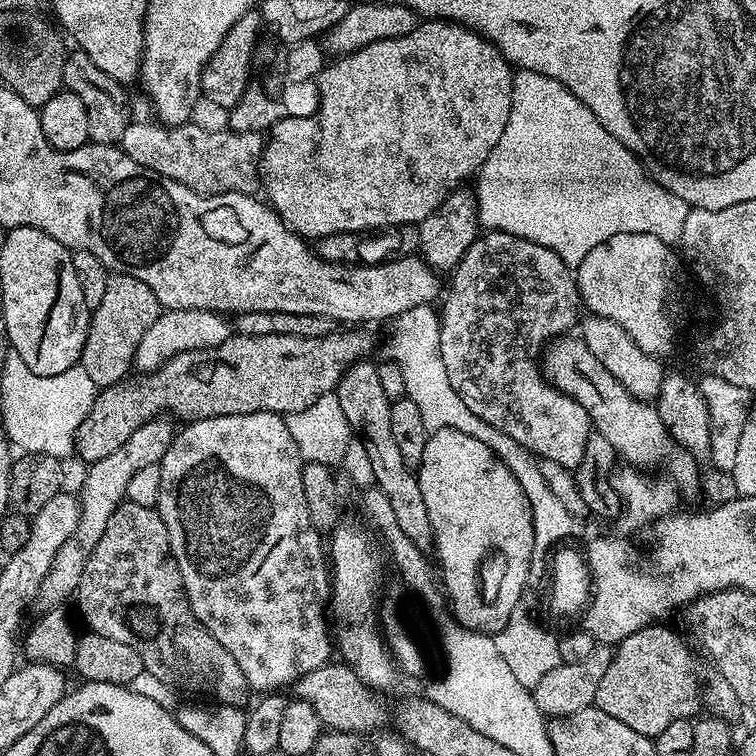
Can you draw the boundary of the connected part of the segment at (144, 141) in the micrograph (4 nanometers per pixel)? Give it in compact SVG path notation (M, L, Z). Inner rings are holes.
M137 119L126 126L126 134L122 134L119 147L127 156L134 158L138 166L146 166L146 170L155 170L174 182L182 182L190 190L210 196L217 192L248 192L258 184L258 165L260 157L264 155L265 137L259 132L211 132L197 122L176 124L167 128L164 124L147 124Z

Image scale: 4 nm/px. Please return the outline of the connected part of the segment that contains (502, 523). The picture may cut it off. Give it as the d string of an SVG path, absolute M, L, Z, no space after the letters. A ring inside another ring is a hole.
M443 428L431 433L426 442L426 450L422 450L422 462L416 472L418 486L422 490L422 499L426 501L426 511L430 513L430 526L432 527L432 542L434 553L440 559L438 562L438 576L444 579L442 583L443 591L452 599L450 611L457 622L464 628L469 628L472 632L485 632L495 634L501 632L514 610L518 606L522 590L528 587L528 575L532 565L532 551L534 550L534 522L532 521L532 507L514 474L507 468L499 456L495 456L486 446L486 442L480 442L478 438L470 438L470 434L462 434L462 430L453 428Z

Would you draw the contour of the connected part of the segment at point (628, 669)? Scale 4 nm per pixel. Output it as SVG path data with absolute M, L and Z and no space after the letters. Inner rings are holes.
M657 622L630 634L630 638L615 645L610 666L606 666L606 674L602 674L602 682L598 682L598 694L595 707L606 710L606 714L618 718L618 722L626 722L630 730L638 730L638 734L655 737L670 726L675 720L692 720L702 708L702 684L696 673L696 660L690 649L684 645L684 640L676 632L663 628L663 623Z

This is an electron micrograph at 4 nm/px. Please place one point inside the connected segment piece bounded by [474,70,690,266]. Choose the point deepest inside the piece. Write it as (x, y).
(558, 178)

